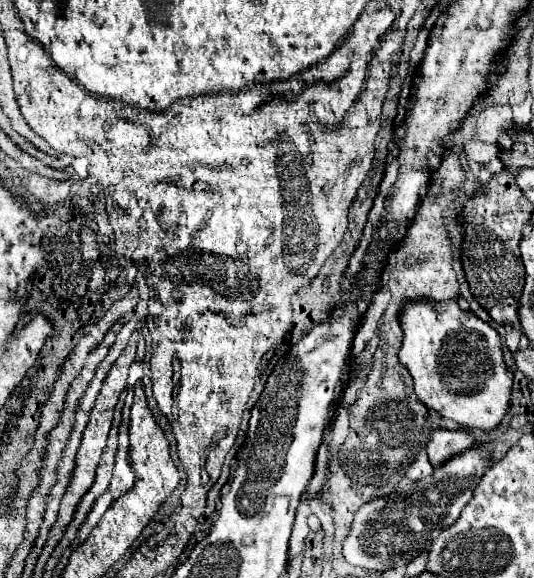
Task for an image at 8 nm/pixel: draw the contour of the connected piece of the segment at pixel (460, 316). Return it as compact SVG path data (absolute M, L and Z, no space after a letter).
M457 301L407 303L401 311L401 327L403 347L399 351L399 361L409 369L411 377L415 379L415 393L419 401L437 411L441 417L451 419L465 429L479 429L485 433L497 429L505 413L509 411L513 393L513 373L505 365L499 333L487 321L479 319L473 311L461 309Z

